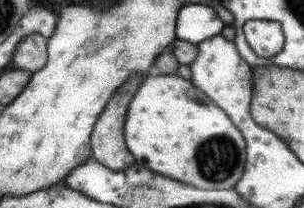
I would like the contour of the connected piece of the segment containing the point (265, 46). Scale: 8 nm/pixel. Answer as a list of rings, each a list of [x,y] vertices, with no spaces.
[[[249,19],[243,25],[245,40],[261,58],[273,57],[283,49],[285,37],[277,21]]]

